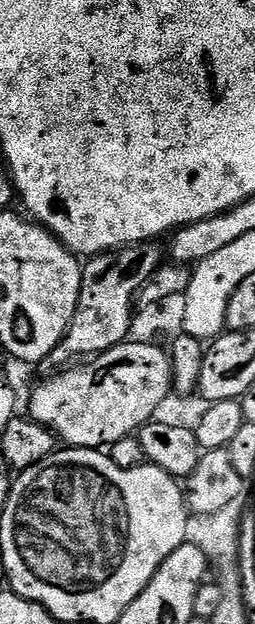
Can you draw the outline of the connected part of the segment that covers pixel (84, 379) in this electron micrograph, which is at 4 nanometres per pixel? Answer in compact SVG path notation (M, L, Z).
M126 341L101 355L92 356L88 361L78 362L52 374L34 389L29 399L28 418L49 428L62 444L69 447L101 449L120 439L130 438L156 416L153 414L164 405L174 386L170 352L165 347L157 346L156 342Z

